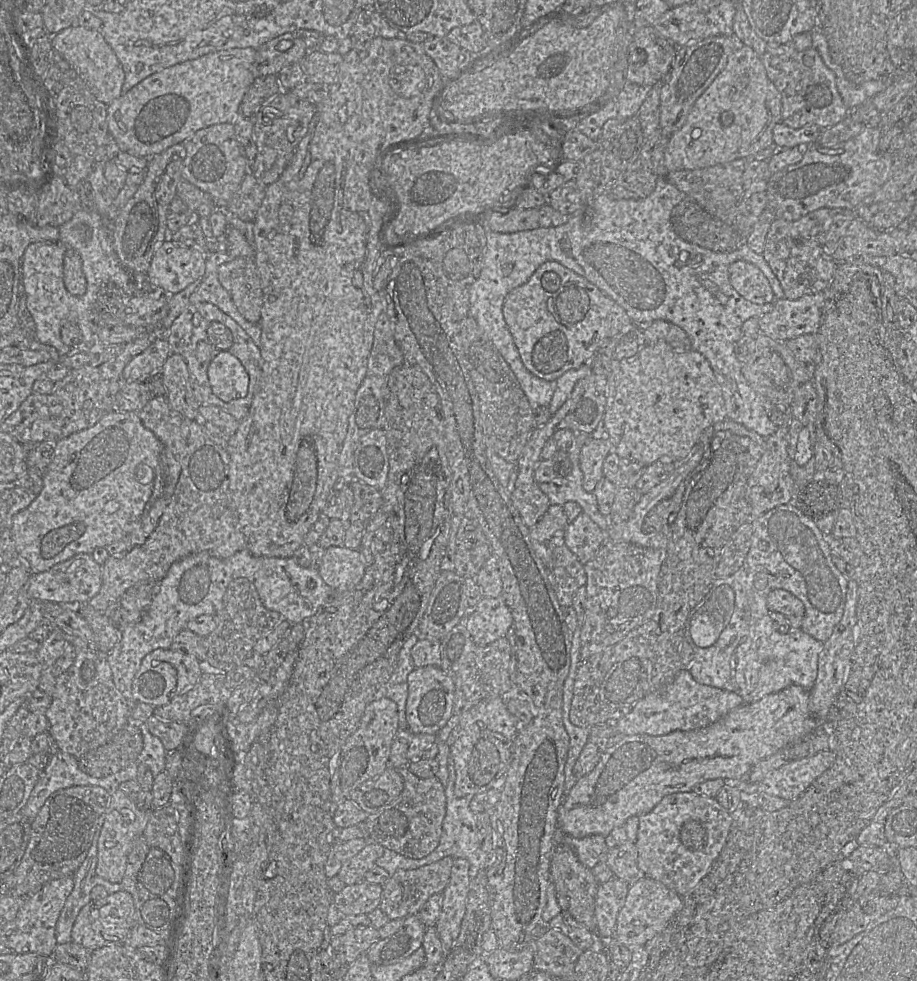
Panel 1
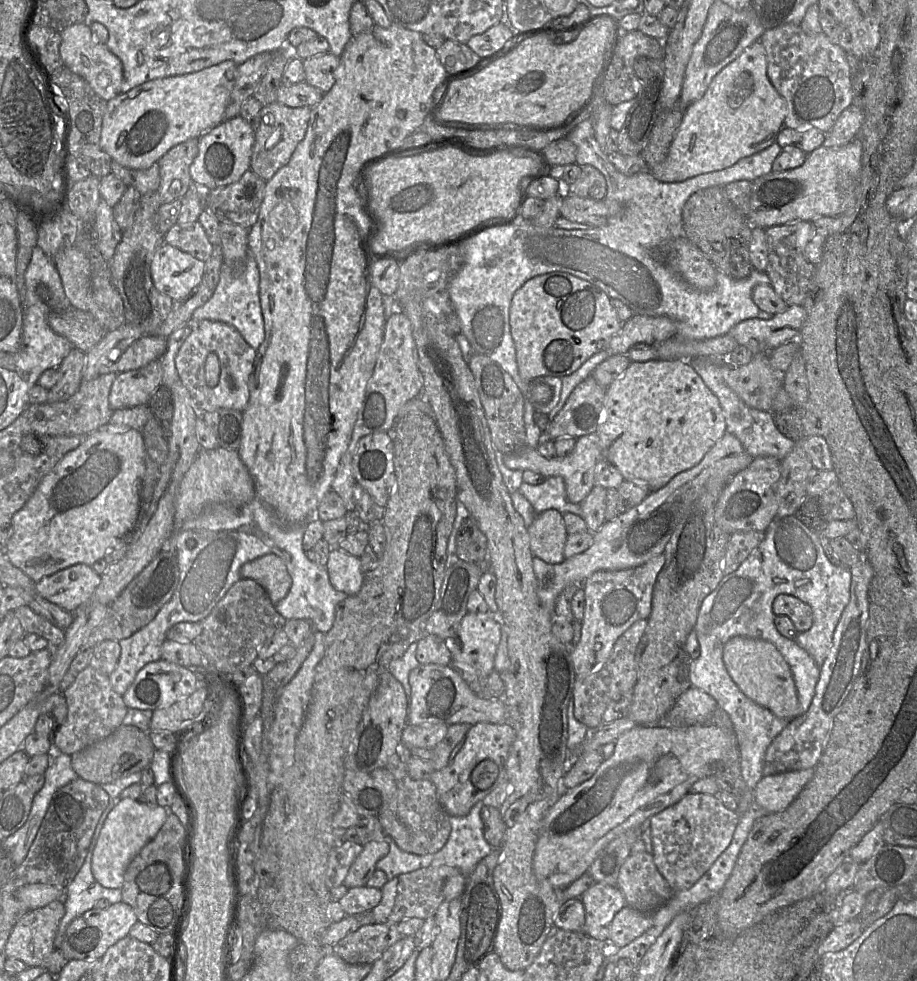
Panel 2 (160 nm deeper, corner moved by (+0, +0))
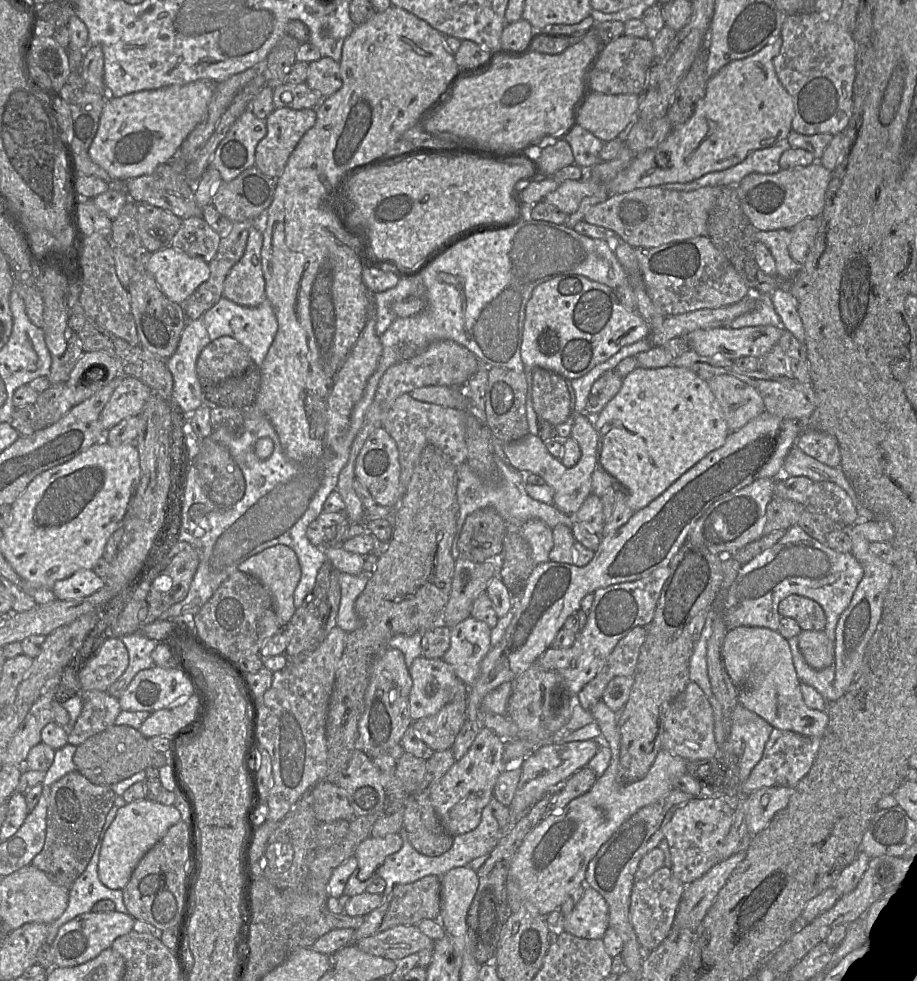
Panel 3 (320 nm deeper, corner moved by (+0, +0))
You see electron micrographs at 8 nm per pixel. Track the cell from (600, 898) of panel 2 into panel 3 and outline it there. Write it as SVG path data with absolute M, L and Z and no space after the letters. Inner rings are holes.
M590 887L585 888L580 901L561 922L561 930L584 939L603 940L608 928L608 905L605 899Z

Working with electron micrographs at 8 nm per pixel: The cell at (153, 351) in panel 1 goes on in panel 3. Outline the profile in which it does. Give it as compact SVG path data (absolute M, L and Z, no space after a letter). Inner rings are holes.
M124 376L100 414L103 430L106 432L123 419L138 416L150 395L146 384Z

